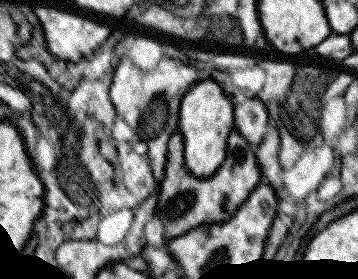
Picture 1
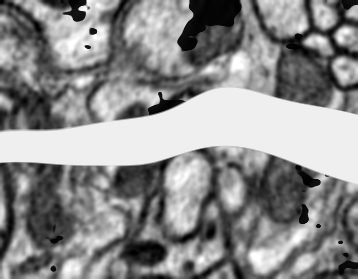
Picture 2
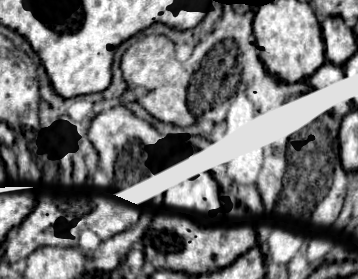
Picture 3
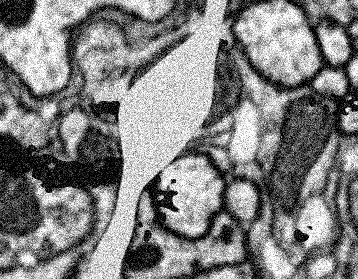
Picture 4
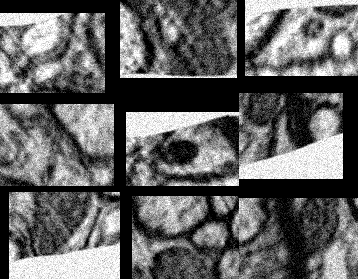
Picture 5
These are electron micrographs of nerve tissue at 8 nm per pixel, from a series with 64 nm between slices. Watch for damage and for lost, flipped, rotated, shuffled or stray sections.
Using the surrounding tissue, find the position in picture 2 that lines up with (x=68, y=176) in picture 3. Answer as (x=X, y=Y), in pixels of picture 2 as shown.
(x=70, y=171)

